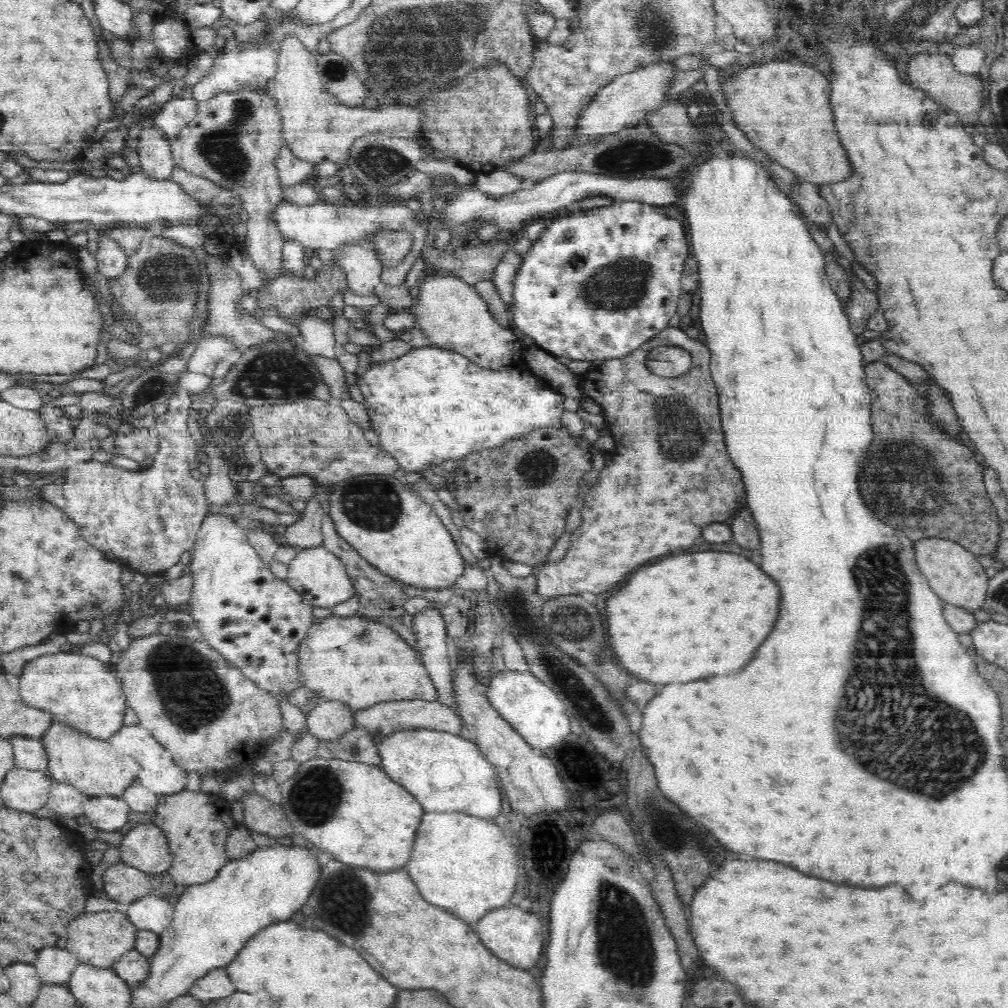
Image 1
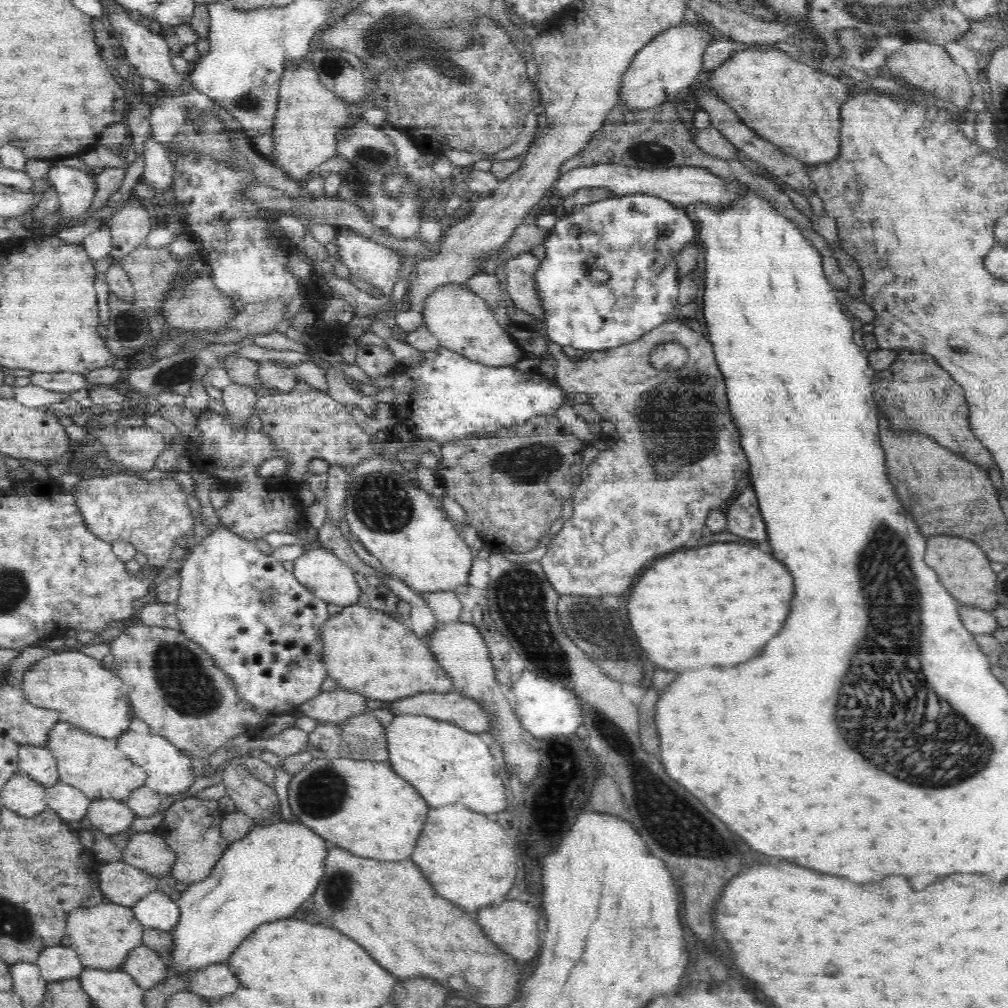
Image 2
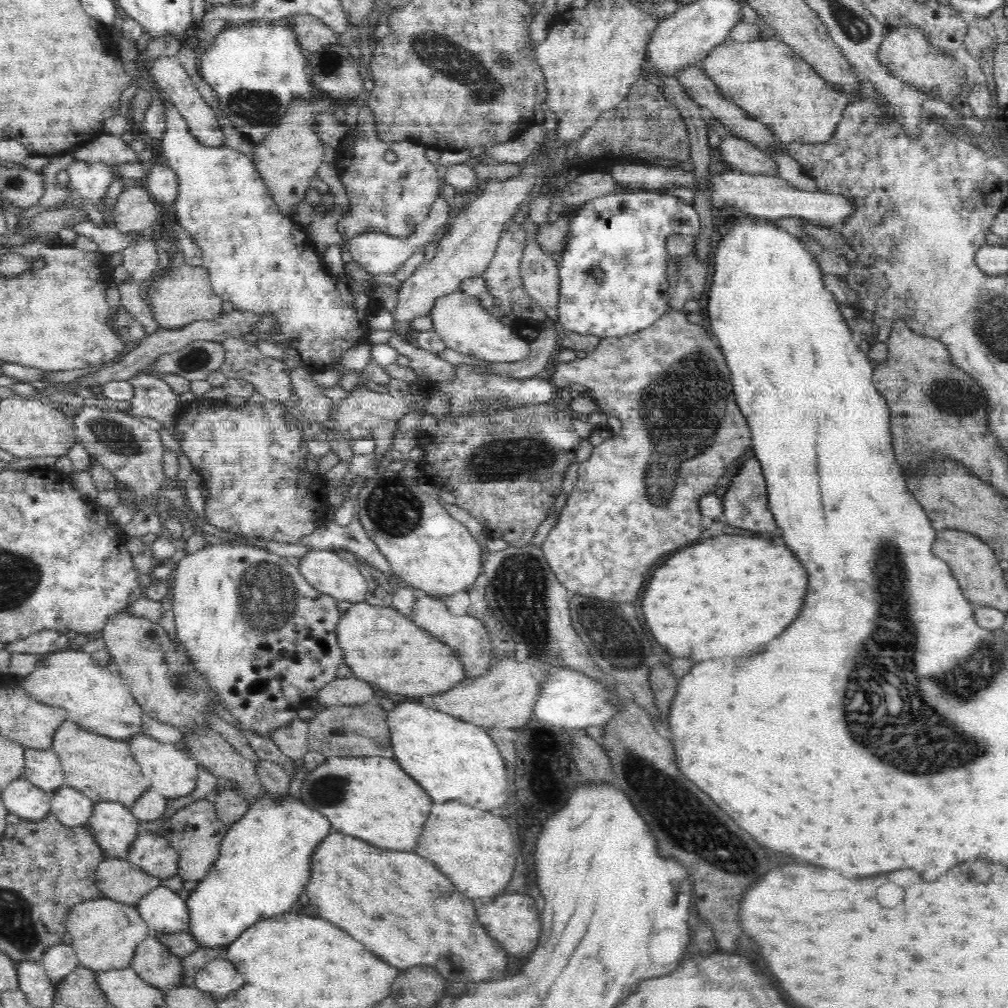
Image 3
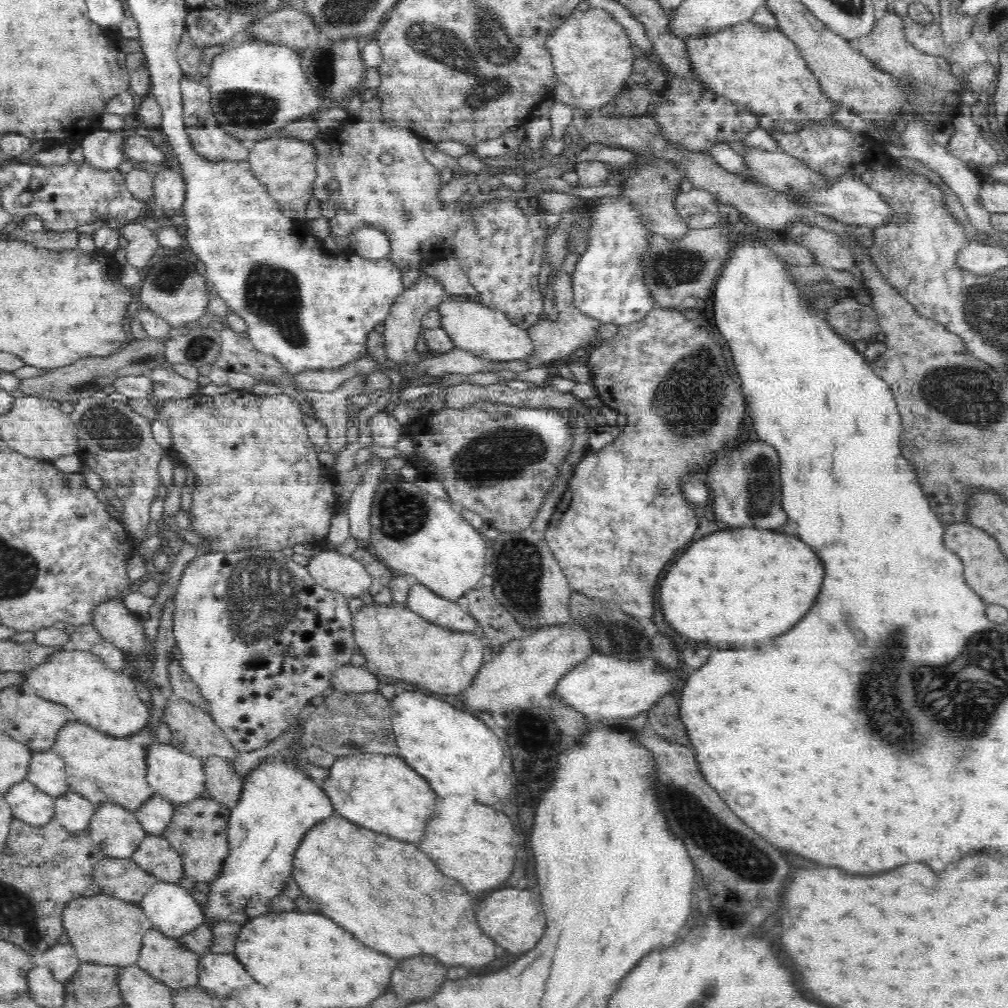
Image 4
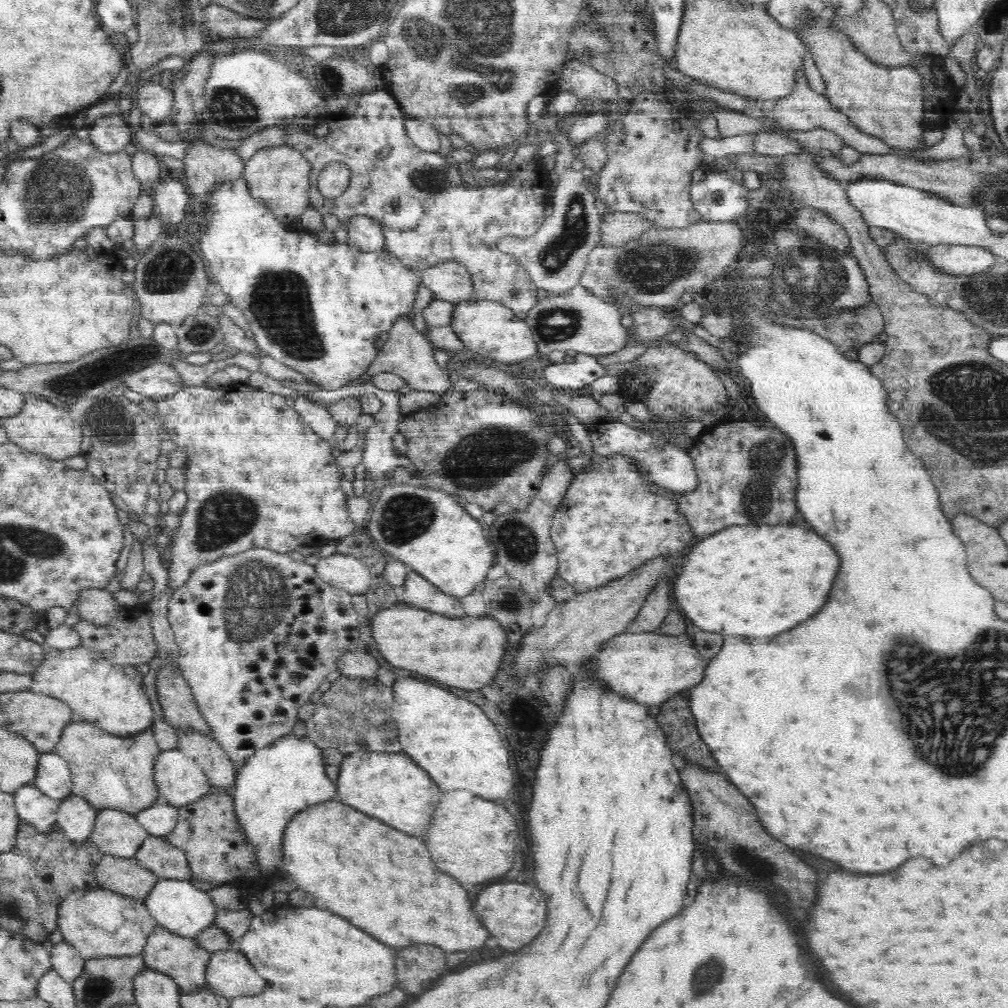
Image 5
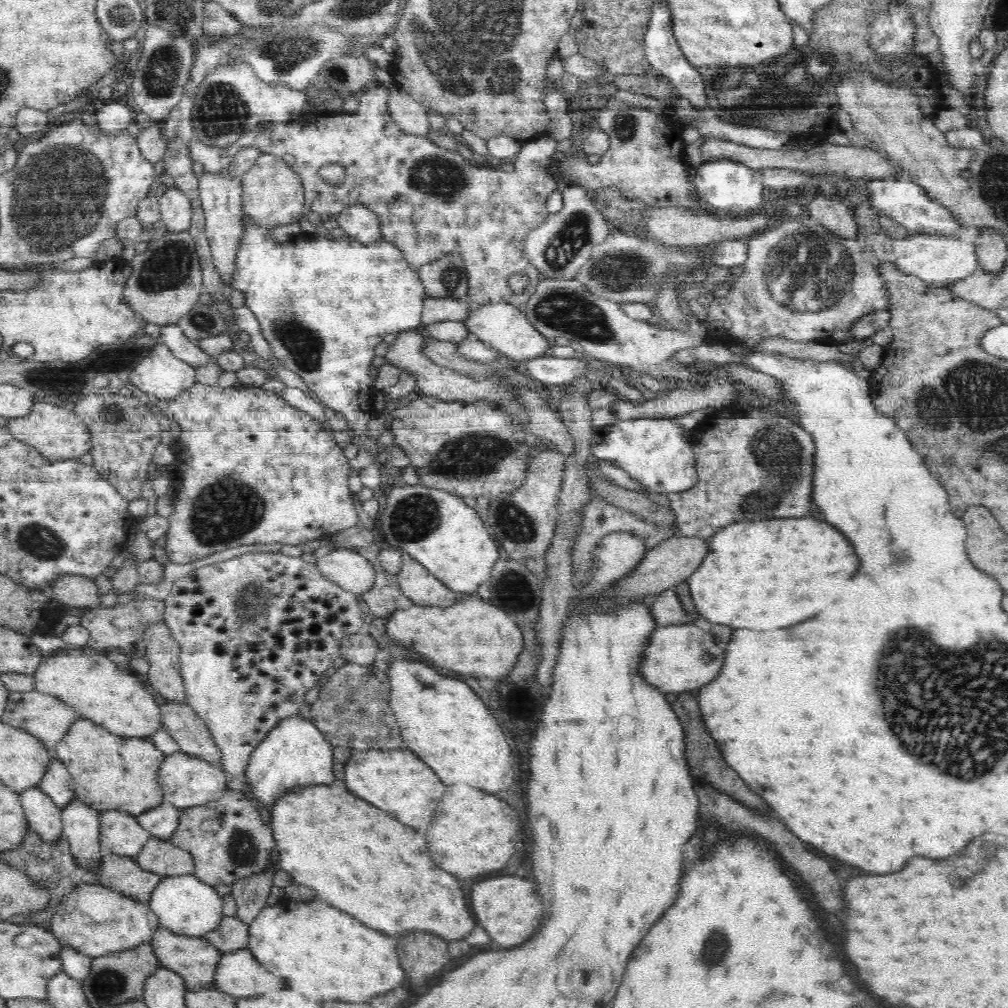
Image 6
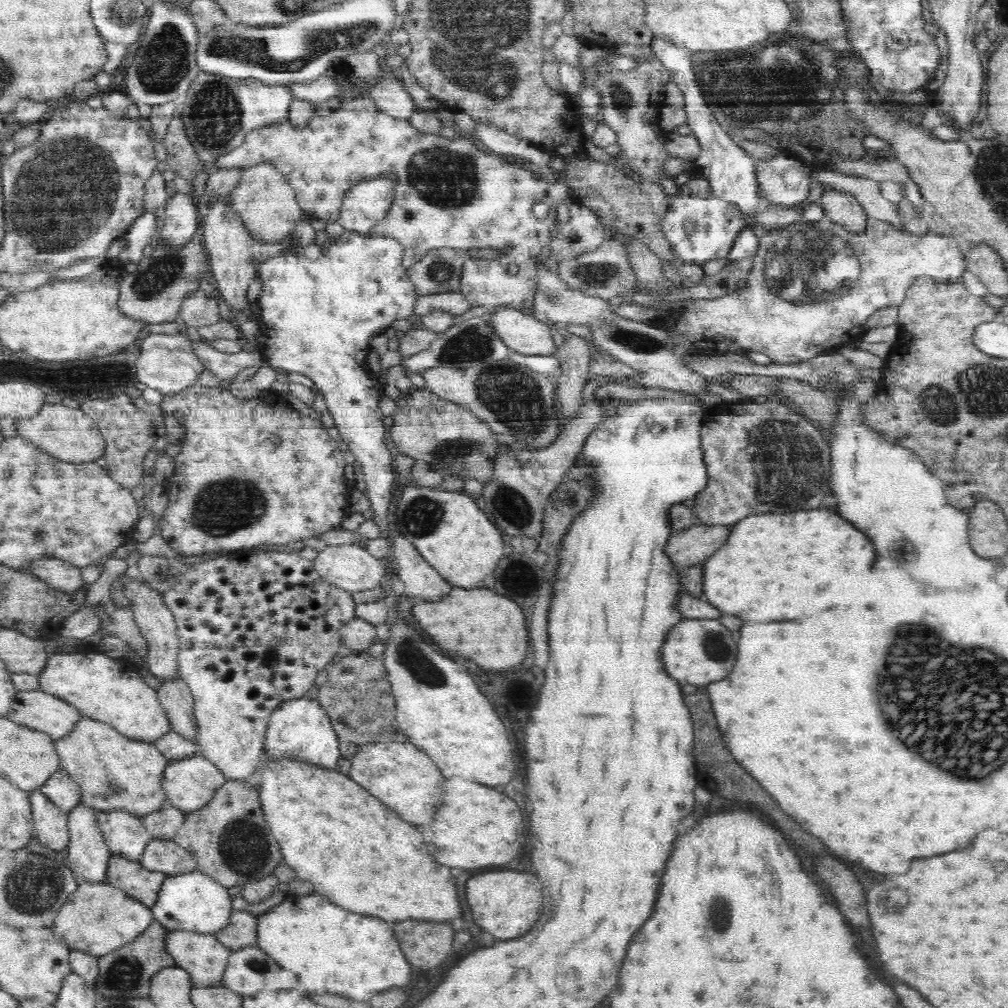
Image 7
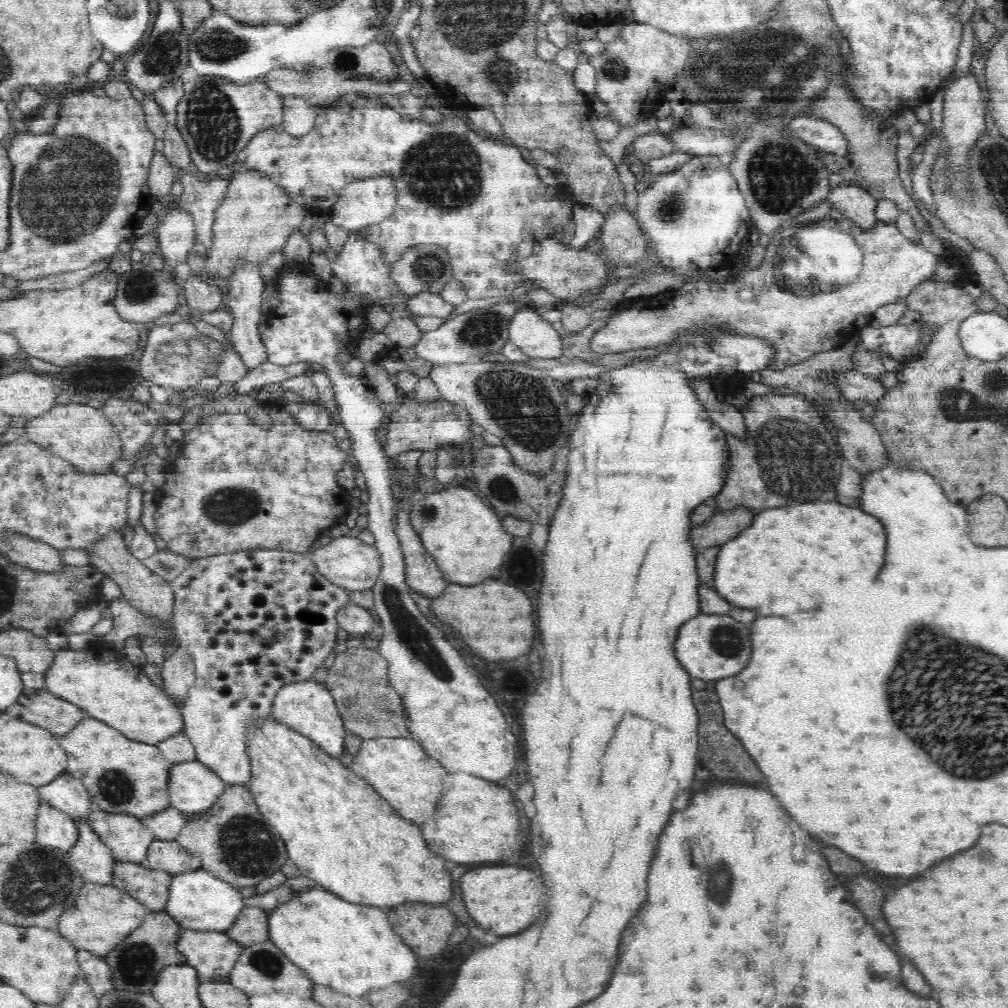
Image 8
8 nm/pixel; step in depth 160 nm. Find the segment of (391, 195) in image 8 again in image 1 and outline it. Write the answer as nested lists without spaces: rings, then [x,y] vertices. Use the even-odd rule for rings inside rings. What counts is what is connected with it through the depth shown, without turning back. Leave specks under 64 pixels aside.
[[[340,246],[333,253],[333,262],[344,269],[348,290],[352,290],[354,294],[368,296],[381,283],[383,266],[369,246]]]

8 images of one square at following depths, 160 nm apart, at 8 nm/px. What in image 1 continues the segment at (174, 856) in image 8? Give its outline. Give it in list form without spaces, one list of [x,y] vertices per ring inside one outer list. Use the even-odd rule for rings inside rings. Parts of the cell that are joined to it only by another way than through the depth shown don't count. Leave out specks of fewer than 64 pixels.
[[[154,824],[132,827],[120,842],[121,862],[153,876],[166,872],[173,862],[170,846],[162,829]]]

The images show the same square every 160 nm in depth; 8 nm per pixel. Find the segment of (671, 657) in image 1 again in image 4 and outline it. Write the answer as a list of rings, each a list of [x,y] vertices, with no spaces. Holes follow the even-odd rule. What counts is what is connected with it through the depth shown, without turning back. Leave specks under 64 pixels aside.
[[[734,527],[715,531],[686,548],[682,556],[670,566],[660,588],[656,602],[662,610],[664,622],[687,640],[706,642],[718,648],[748,648],[764,638],[772,638],[790,630],[814,604],[824,568],[816,554],[798,538],[777,534],[775,530]]]

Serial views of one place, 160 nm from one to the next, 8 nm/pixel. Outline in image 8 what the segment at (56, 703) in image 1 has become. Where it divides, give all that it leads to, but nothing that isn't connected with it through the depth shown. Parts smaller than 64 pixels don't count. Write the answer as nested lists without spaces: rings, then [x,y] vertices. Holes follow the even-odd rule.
[[[69,648],[58,651],[43,675],[44,690],[79,706],[88,716],[110,724],[130,740],[155,745],[182,732],[184,721],[180,705],[168,698],[161,687],[146,678],[141,667],[132,665],[120,651],[113,654]]]

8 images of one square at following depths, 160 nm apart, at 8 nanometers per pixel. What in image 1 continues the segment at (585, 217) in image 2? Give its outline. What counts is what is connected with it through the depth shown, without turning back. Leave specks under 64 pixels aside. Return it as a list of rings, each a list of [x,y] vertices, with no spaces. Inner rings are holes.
[[[614,200],[610,206],[592,208],[582,214],[574,216],[556,216],[548,220],[546,228],[541,233],[540,238],[533,241],[532,247],[525,253],[521,260],[520,268],[514,280],[512,291],[512,304],[509,311],[512,313],[512,327],[519,333],[519,336],[528,336],[534,340],[538,348],[549,352],[563,361],[587,360],[602,362],[610,358],[622,358],[640,348],[644,342],[654,338],[664,329],[675,322],[674,316],[680,300],[681,279],[683,268],[688,258],[688,237],[686,239],[685,223],[665,215],[660,206],[648,204],[646,202],[636,202],[635,200],[620,201]]]

